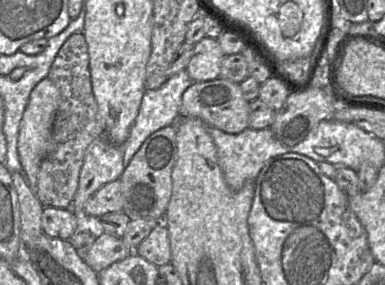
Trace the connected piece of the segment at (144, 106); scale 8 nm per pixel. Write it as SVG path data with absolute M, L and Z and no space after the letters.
M183 69L169 77L158 89L146 90L129 137L123 145L125 167L152 133L167 126L176 126L182 95L192 84L192 79L186 69Z

